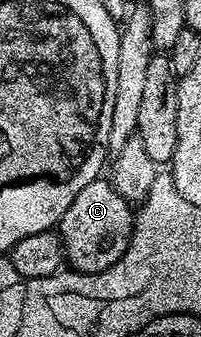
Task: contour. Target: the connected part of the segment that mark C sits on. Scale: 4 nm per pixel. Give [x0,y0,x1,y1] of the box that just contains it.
[60,179,136,273]

